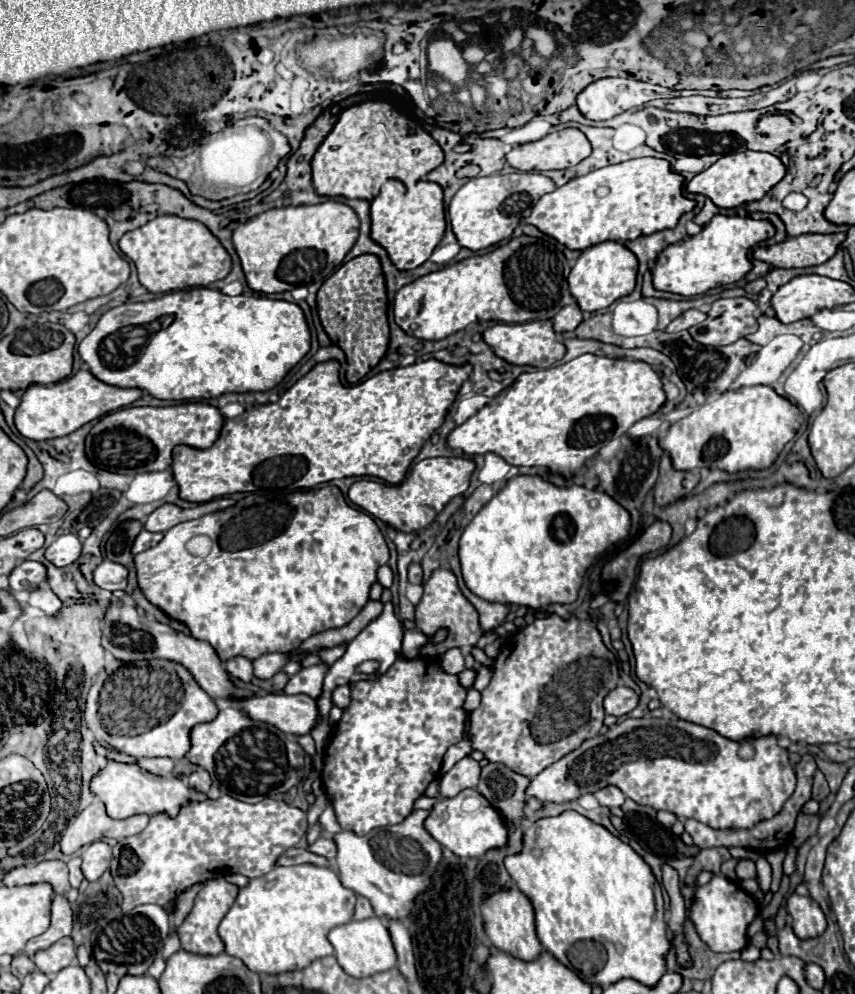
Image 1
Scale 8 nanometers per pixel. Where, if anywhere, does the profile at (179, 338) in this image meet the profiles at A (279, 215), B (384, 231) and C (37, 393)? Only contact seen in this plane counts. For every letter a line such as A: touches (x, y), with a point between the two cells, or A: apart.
A: touches (257, 293)
B: apart
C: touches (110, 383)

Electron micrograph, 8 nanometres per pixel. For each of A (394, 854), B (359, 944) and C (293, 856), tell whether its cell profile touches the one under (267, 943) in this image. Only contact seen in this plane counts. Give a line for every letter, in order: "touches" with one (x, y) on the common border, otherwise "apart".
A: touches (341, 881)
B: touches (329, 932)
C: touches (304, 863)

